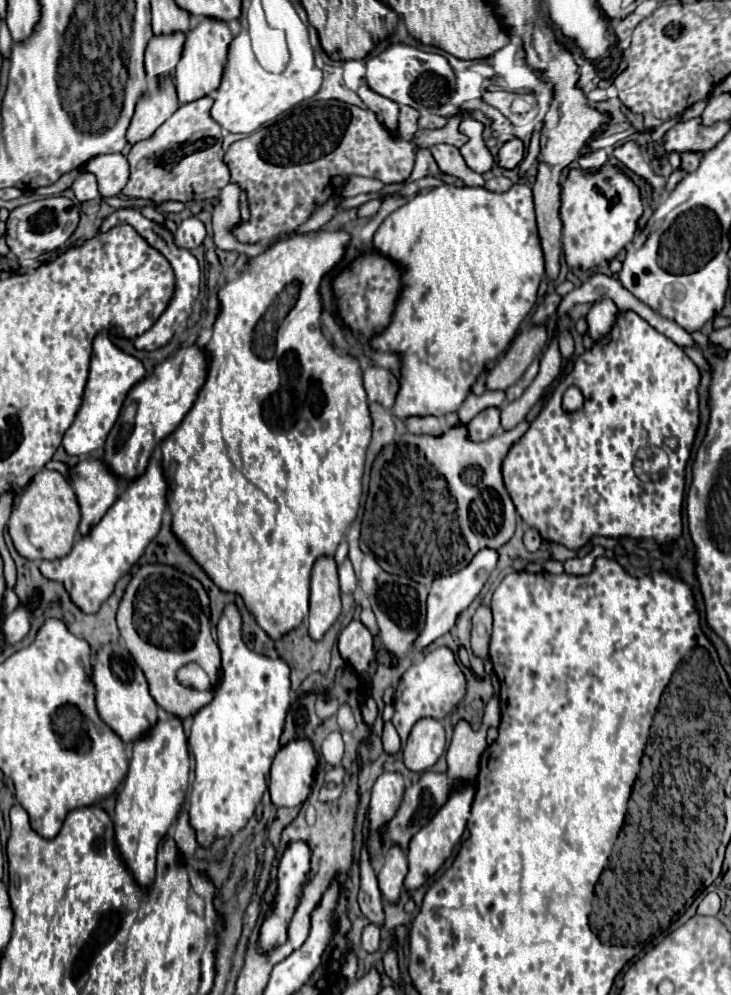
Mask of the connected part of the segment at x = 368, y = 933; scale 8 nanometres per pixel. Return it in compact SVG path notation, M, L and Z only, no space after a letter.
M369 924L365 930L363 930L363 938L361 938L361 946L367 954L373 954L379 950L379 926L377 924Z

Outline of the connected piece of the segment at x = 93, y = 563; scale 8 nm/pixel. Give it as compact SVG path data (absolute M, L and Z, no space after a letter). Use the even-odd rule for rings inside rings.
M151 460L147 472L121 488L117 502L107 510L89 536L75 542L73 550L59 560L43 560L39 570L49 580L65 584L71 600L83 612L97 612L101 602L113 592L115 582L139 560L147 544L159 534L161 516L167 510L167 480L159 460Z

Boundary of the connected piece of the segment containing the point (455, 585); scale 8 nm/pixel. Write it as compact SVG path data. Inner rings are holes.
M485 548L485 550L477 552L475 558L471 560L471 564L465 566L463 570L459 570L459 572L455 572L451 576L445 576L445 578L437 578L433 582L433 586L429 590L429 598L427 598L427 620L425 620L425 628L423 628L423 632L419 632L417 640L413 642L413 650L417 654L423 652L429 644L433 644L437 638L441 638L443 634L447 634L455 626L459 614L463 610L467 610L467 606L481 592L481 588L487 582L487 578L491 574L491 570L495 568L495 564L497 564L497 552L491 550L491 548Z

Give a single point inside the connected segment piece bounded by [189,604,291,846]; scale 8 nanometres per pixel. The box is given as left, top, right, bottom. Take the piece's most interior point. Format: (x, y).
(235, 738)

